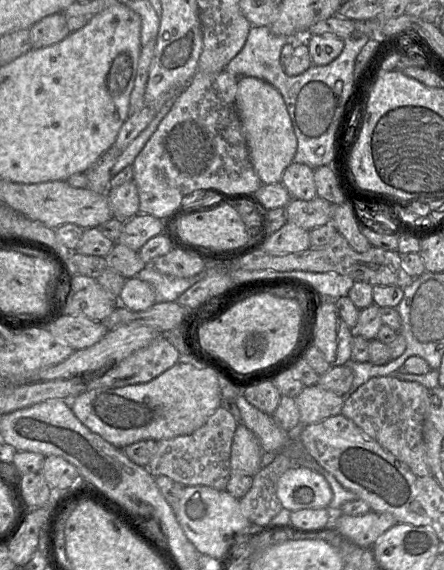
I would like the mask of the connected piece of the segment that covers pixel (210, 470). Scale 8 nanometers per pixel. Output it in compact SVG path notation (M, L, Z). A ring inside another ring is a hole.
M220 406L206 423L193 433L157 441L156 452L146 467L153 477L165 475L184 486L209 486L216 490L226 490L231 475L231 446L237 426L234 416Z

